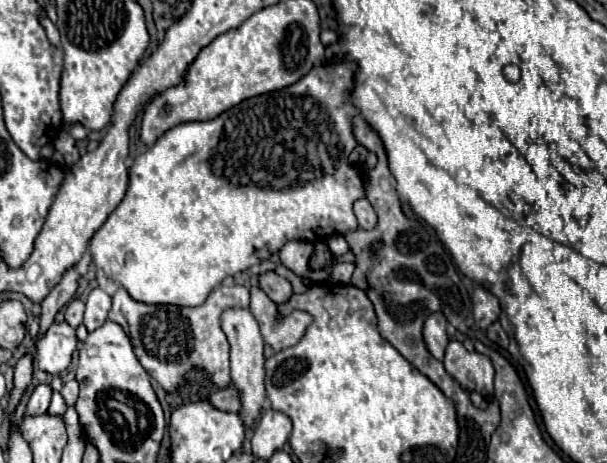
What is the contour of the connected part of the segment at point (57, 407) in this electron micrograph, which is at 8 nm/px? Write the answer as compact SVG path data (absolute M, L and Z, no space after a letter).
M53 393L51 405L49 405L49 411L47 411L47 413L51 413L51 415L63 415L65 409L67 409L67 405L65 405L61 393Z

